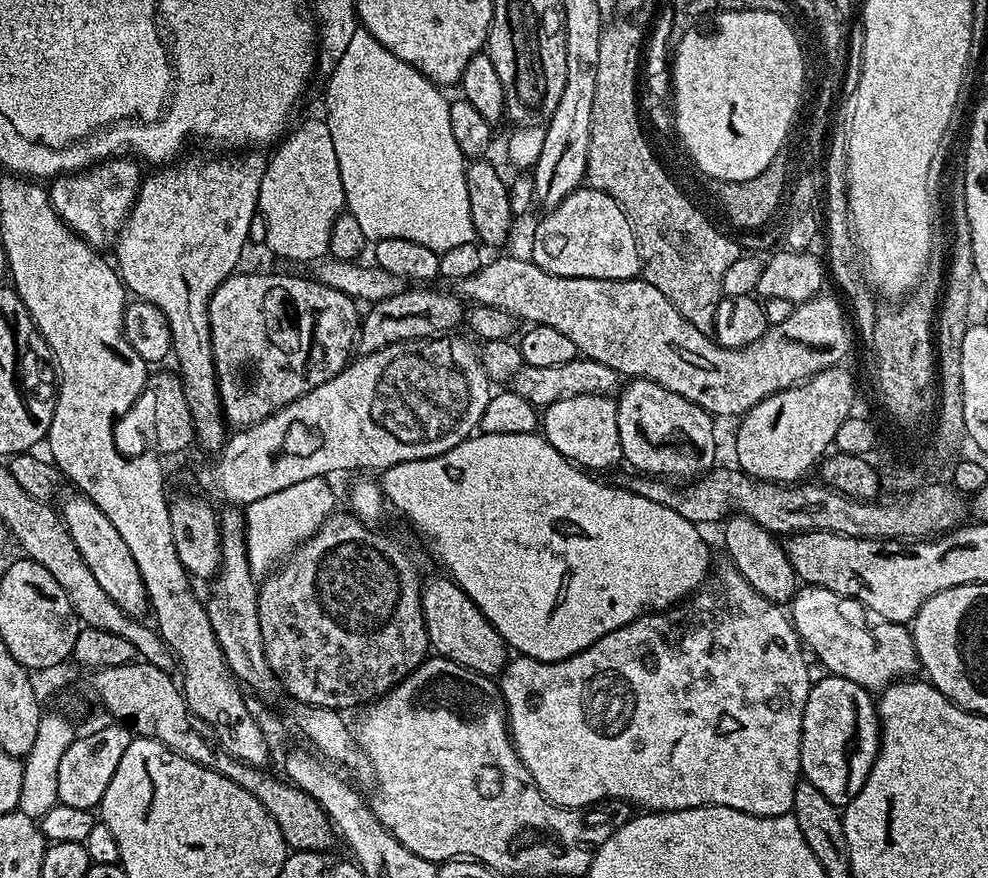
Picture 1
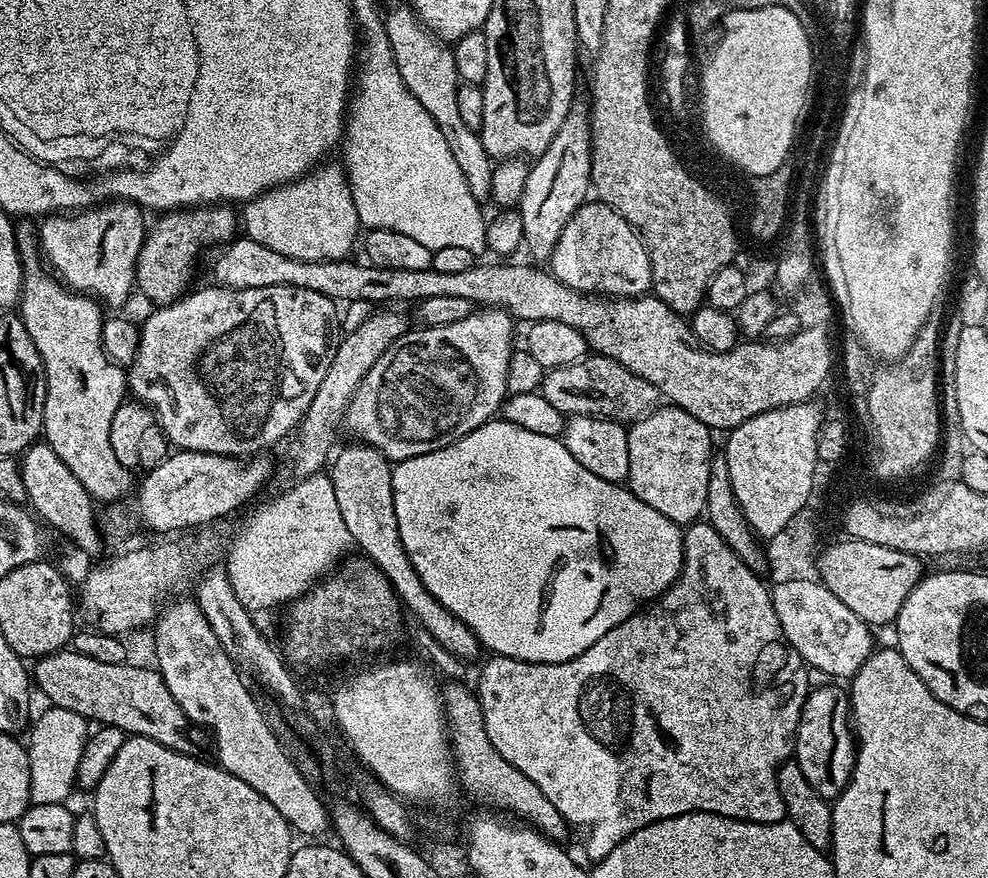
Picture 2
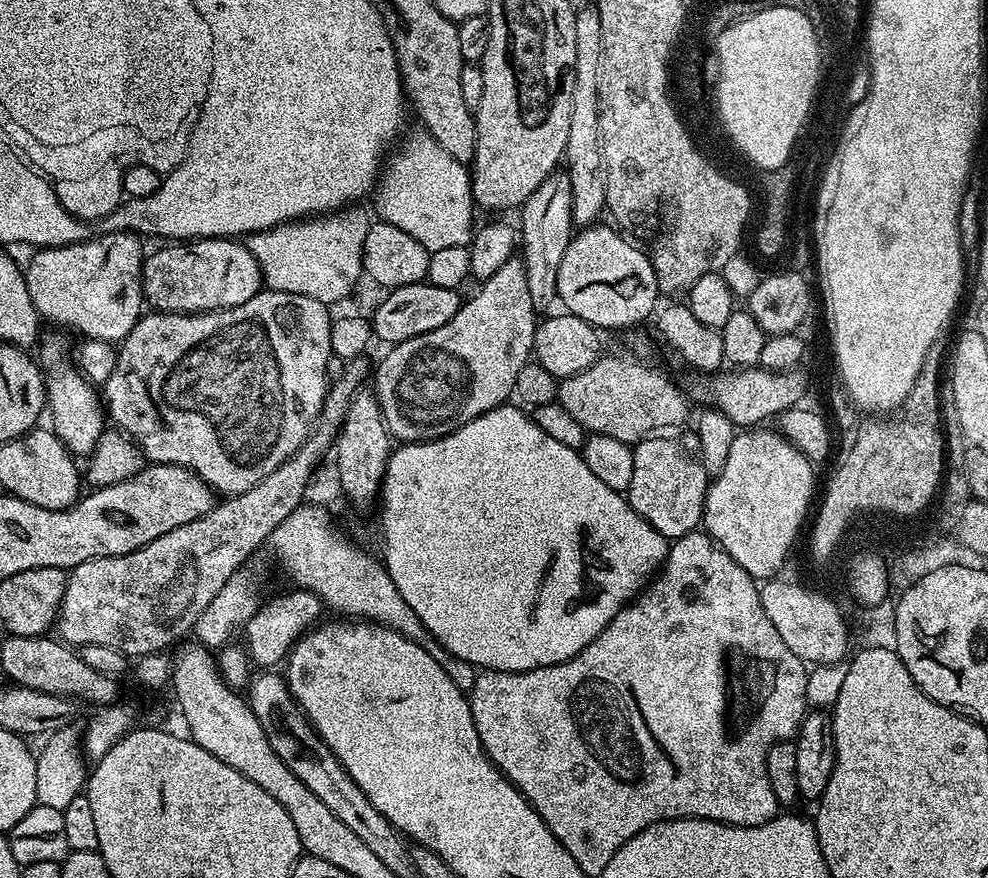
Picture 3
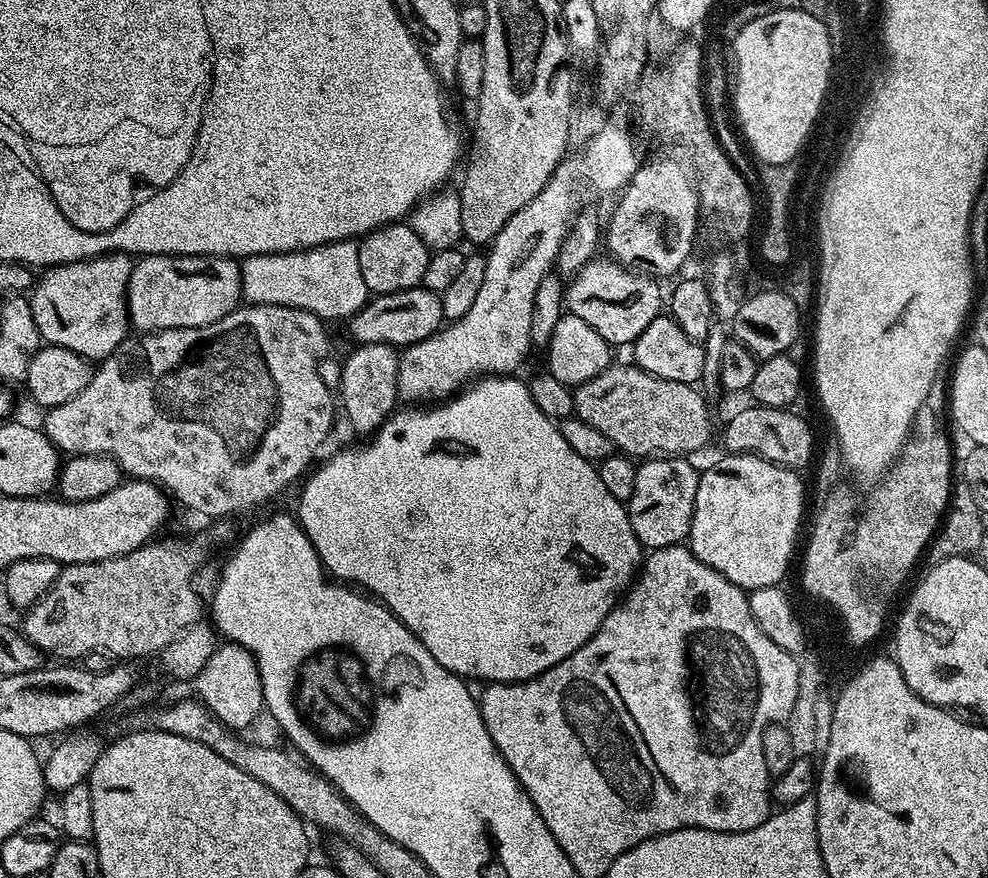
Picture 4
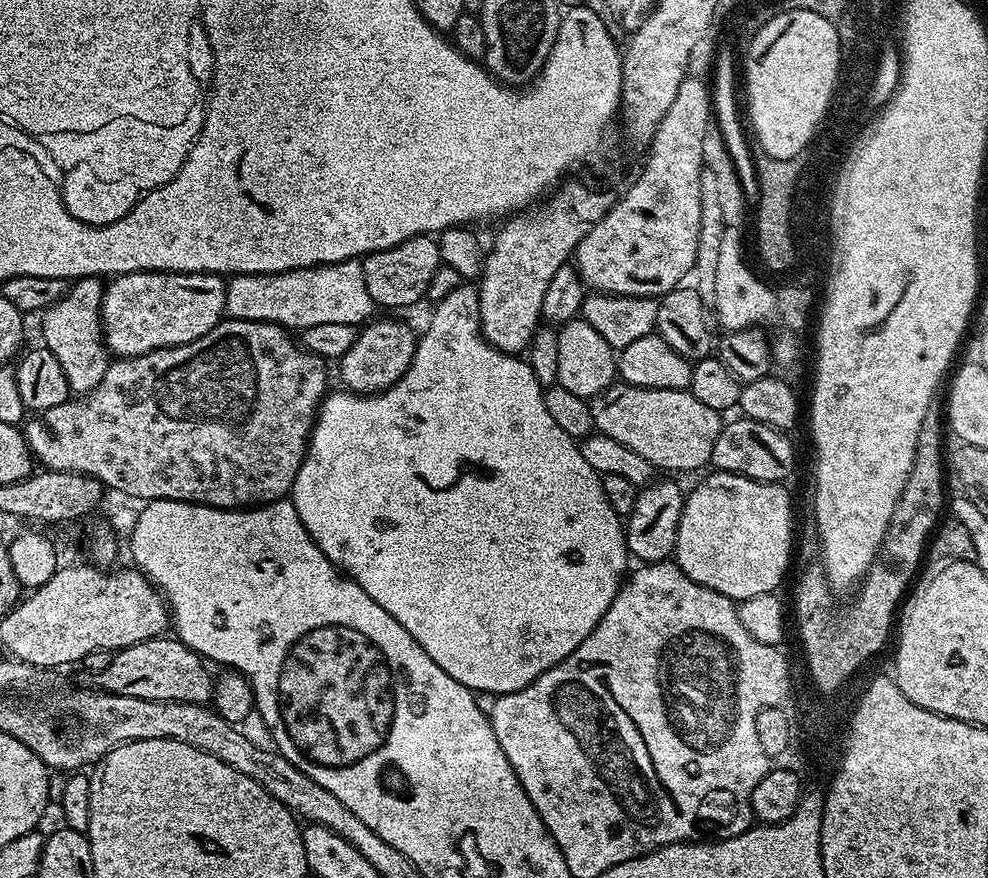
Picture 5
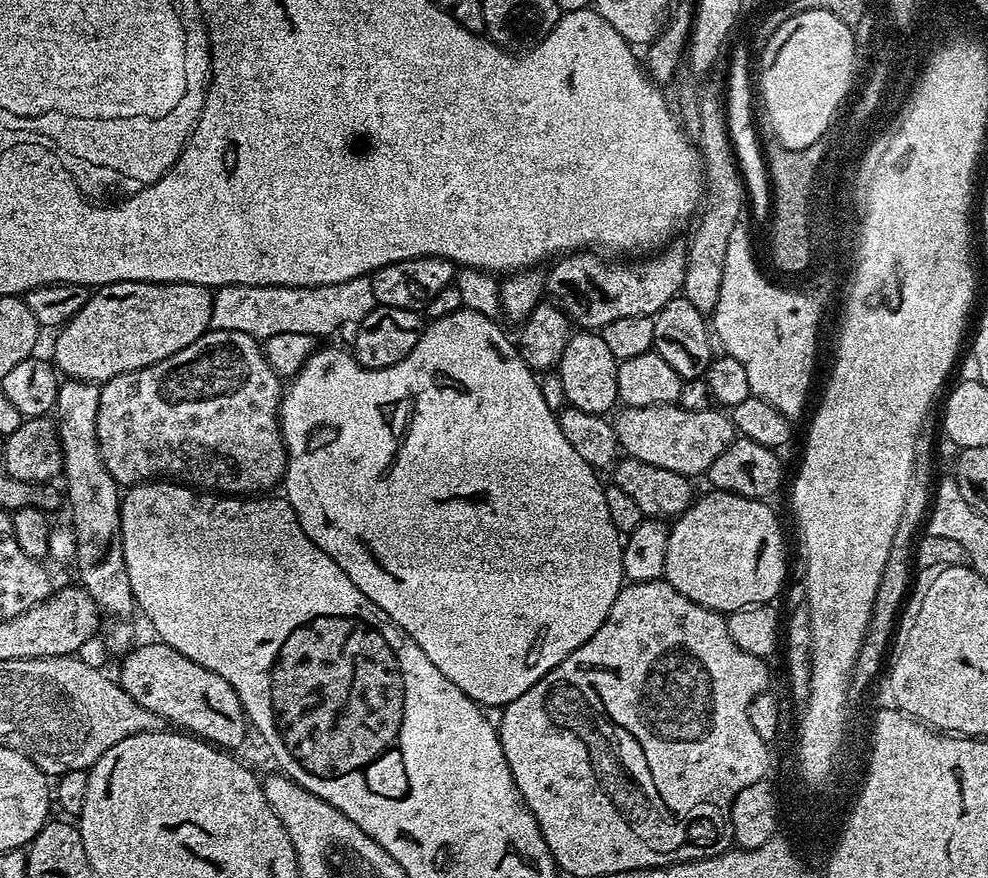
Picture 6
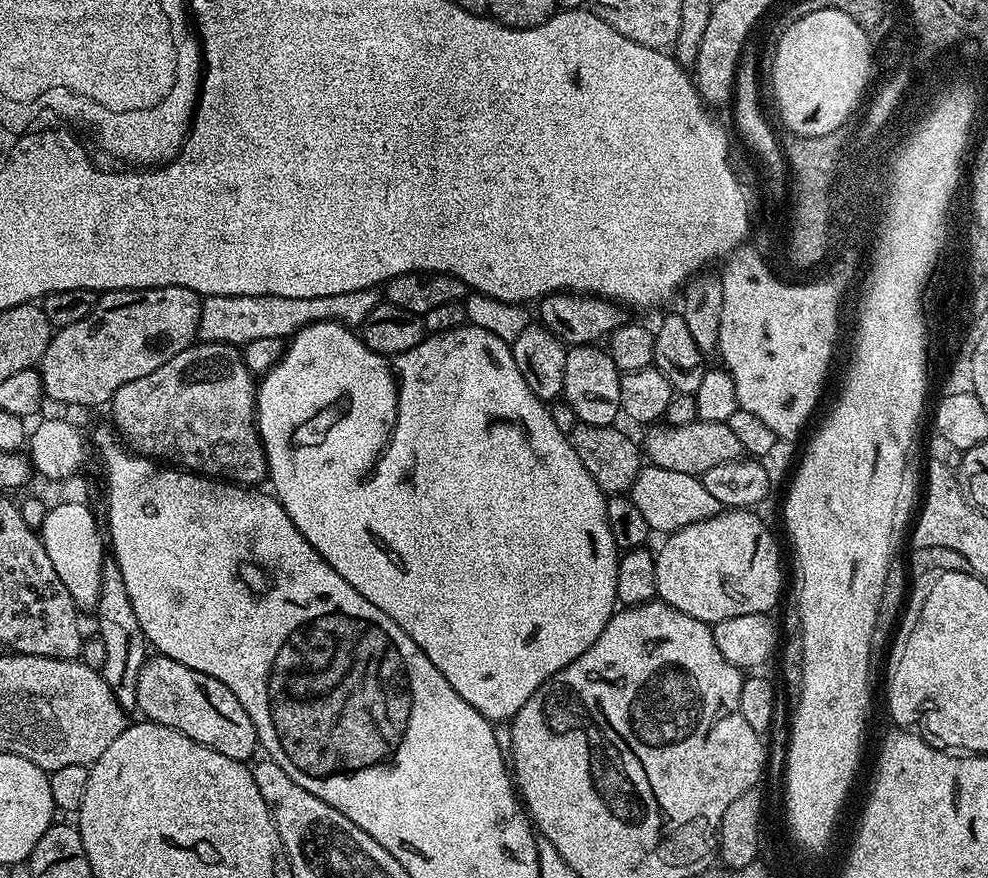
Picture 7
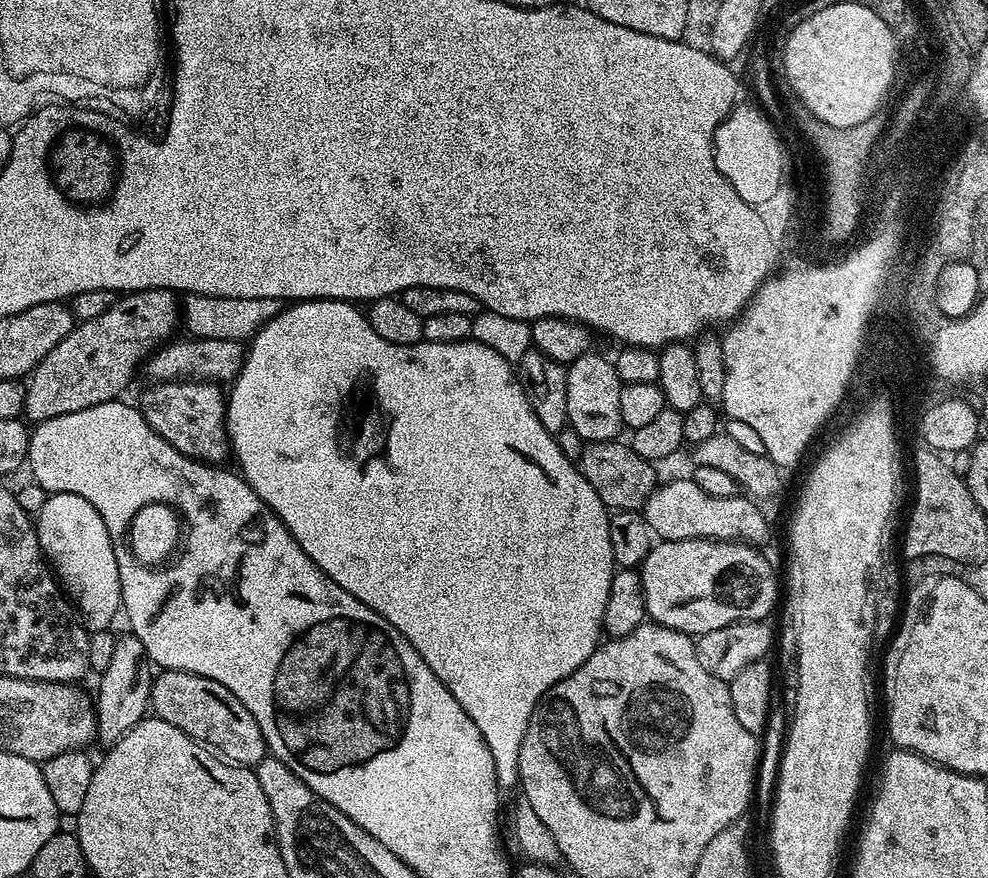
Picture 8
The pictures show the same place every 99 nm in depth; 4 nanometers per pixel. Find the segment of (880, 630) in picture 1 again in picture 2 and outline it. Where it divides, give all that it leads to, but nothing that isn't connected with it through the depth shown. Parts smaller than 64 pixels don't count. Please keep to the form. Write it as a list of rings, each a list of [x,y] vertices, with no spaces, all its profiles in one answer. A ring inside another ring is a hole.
[[[782,581],[771,589],[774,614],[782,626],[782,634],[804,660],[809,669],[817,668],[828,678],[851,678],[874,650],[873,629],[865,624],[846,602],[838,602],[820,581]]]

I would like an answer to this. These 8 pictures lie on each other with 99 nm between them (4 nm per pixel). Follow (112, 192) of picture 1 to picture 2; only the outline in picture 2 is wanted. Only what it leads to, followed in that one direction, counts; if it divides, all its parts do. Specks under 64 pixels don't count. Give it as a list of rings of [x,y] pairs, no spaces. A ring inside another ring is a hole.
[[[109,200],[71,214],[49,214],[39,221],[38,243],[47,267],[74,292],[83,292],[105,309],[120,310],[136,288],[138,254],[144,245],[145,209],[131,200]]]

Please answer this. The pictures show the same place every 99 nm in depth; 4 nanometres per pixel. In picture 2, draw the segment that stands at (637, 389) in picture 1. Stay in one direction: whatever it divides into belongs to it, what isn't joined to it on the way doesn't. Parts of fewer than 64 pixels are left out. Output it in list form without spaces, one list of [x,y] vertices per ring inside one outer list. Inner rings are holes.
[[[657,406],[627,425],[628,449],[630,450],[630,470],[626,487],[646,506],[654,506],[658,514],[670,518],[670,522],[681,526],[687,526],[699,521],[705,515],[707,502],[707,486],[710,481],[710,466],[714,455],[712,449],[713,429],[708,428],[694,414],[686,414],[686,410],[675,406]]]

